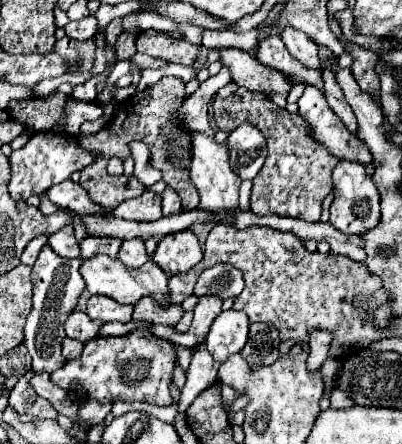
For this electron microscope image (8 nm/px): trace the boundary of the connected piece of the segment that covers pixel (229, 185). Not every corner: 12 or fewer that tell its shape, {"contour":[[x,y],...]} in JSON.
{"contour":[[193,134],[191,182],[201,210],[233,216],[241,178],[229,150]]}

